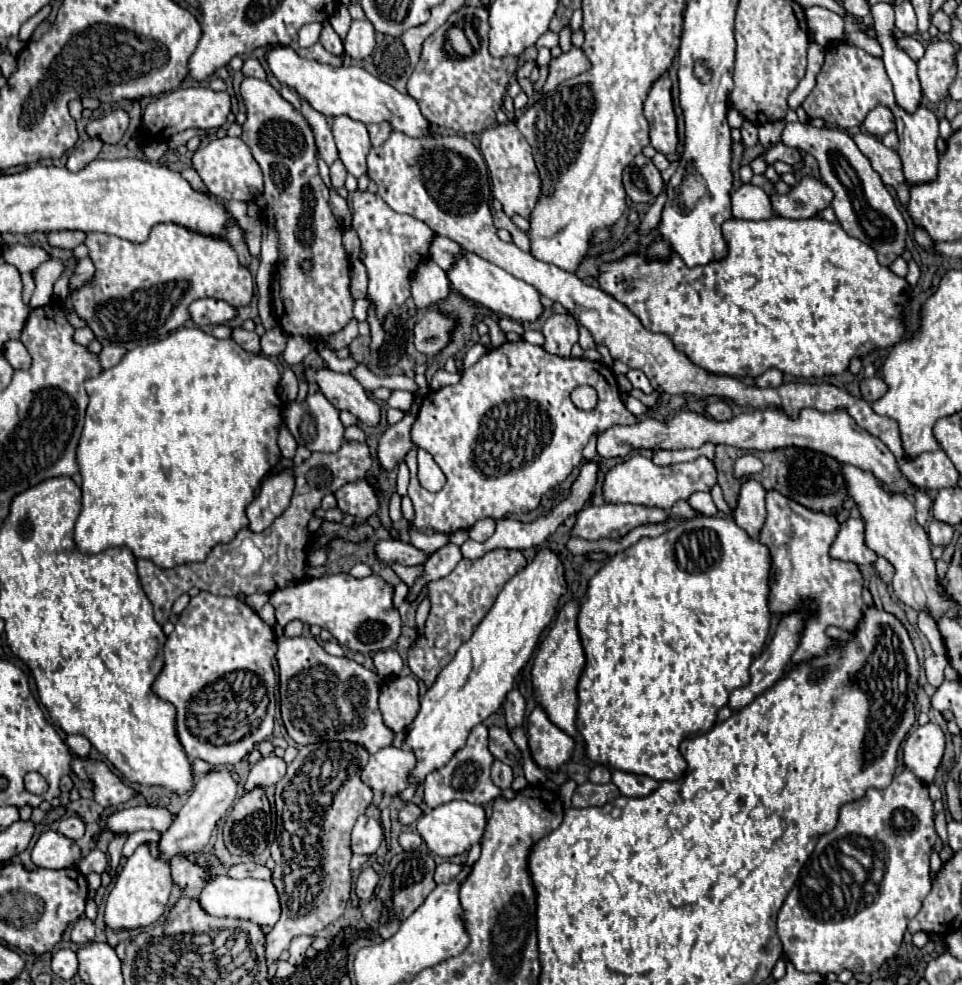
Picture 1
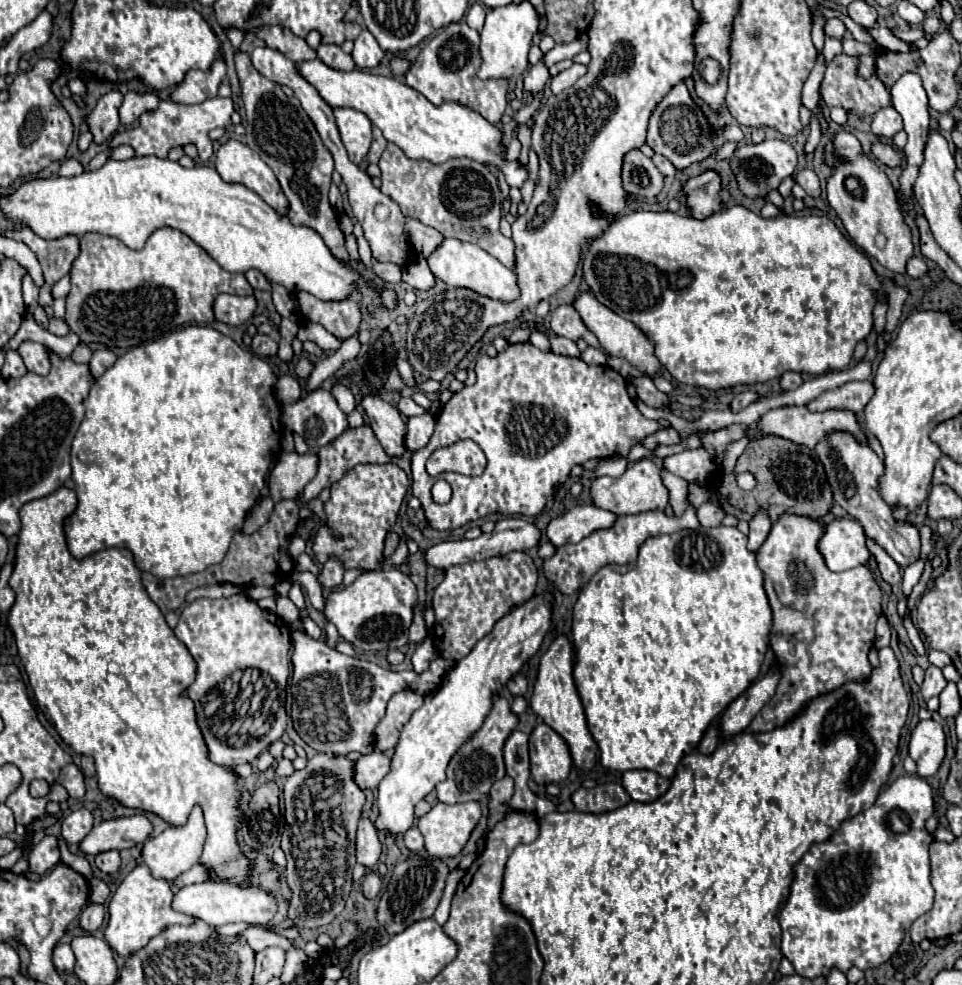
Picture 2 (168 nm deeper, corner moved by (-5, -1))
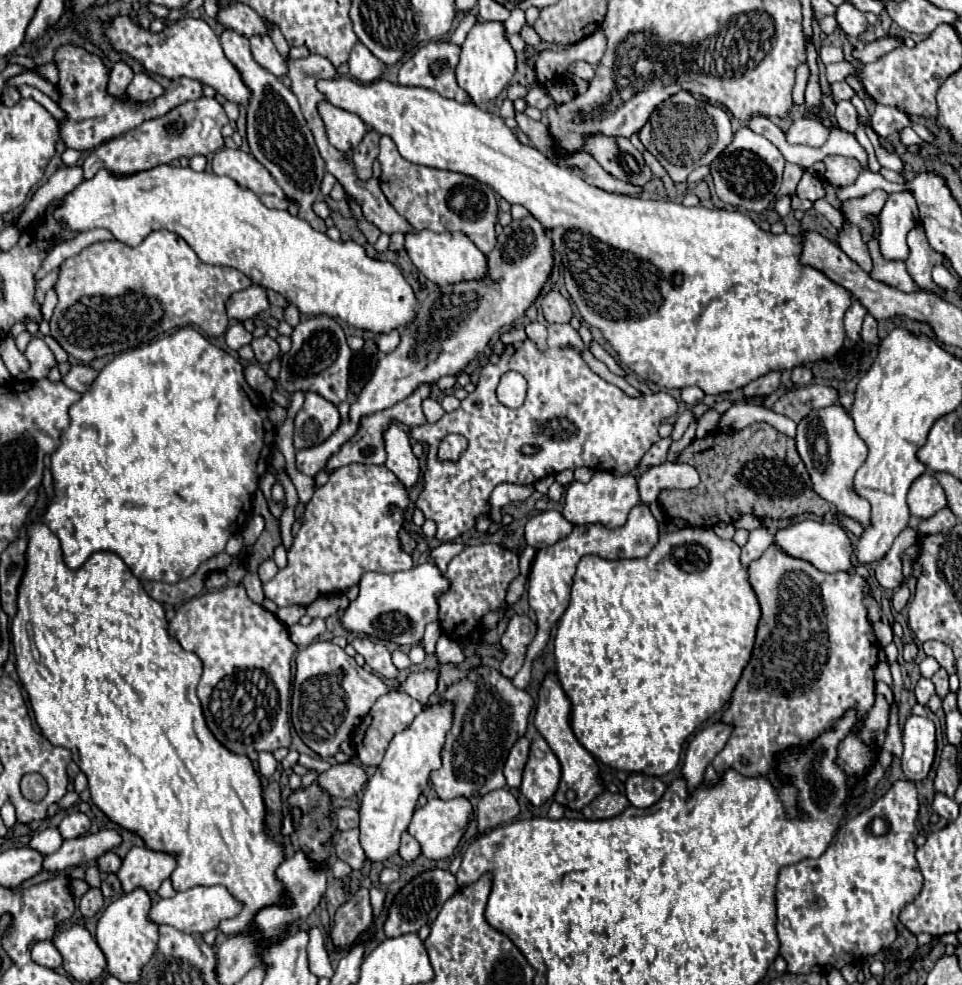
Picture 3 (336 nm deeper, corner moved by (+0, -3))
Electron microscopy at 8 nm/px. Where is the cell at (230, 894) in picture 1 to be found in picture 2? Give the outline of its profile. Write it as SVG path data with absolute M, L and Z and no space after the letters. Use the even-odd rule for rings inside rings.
M206 881L198 885L188 885L182 887L172 901L172 907L180 913L200 917L212 927L220 927L226 923L260 923L266 925L272 921L272 917L278 911L278 903L272 891L264 889L262 885L232 885L232 883L222 883L222 881Z

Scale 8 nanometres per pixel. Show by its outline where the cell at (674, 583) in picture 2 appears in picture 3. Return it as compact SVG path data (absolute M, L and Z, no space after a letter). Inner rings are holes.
M659 523L659 535L661 537L657 545L643 559L607 561L597 555L585 555L577 565L577 571L573 577L573 589L571 589L571 603L557 623L557 633L553 641L555 643L555 649L553 649L555 667L557 667L555 675L565 695L571 701L571 729L577 741L591 755L595 755L599 761L603 761L609 767L653 775L653 777L661 777L673 771L679 763L685 739L731 701L731 693L741 677L741 671L745 669L751 657L755 631L757 631L757 623L761 617L759 601L747 579L747 569L739 561L739 553L741 553L739 545L735 545L733 541L719 539L713 533L713 529L707 529L707 527L697 527L697 529L687 527L687 529L667 531L665 523Z

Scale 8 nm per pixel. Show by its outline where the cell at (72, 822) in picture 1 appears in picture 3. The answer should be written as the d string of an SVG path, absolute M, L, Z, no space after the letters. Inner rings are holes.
M72 812L61 821L58 825L63 839L73 839L73 837L81 837L85 833L89 832L89 827L91 827L91 821L89 817L82 812Z

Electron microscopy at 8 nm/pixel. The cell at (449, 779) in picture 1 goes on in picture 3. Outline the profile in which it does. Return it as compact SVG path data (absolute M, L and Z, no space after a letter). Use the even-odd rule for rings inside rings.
M479 665L469 671L465 679L441 691L441 701L453 705L453 727L447 733L445 747L441 751L441 769L431 773L431 783L441 799L453 797L481 797L489 791L503 789L503 761L519 737L525 735L529 713L533 709L533 697L525 689L517 689L511 679L497 669Z

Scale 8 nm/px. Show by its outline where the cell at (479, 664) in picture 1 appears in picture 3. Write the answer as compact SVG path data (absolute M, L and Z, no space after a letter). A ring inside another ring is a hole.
M437 703L429 709L423 709L405 731L393 737L375 775L367 781L359 807L359 841L365 851L365 857L371 863L383 863L393 853L397 853L401 833L411 821L417 797L427 787L429 773L441 767L441 749L445 743L445 733L451 727L451 719L451 703Z

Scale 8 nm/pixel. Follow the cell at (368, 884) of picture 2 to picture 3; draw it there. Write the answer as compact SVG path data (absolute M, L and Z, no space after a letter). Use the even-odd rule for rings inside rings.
M359 889L347 903L343 903L333 919L331 939L335 947L351 947L357 937L373 923L373 909L369 903L369 891Z

